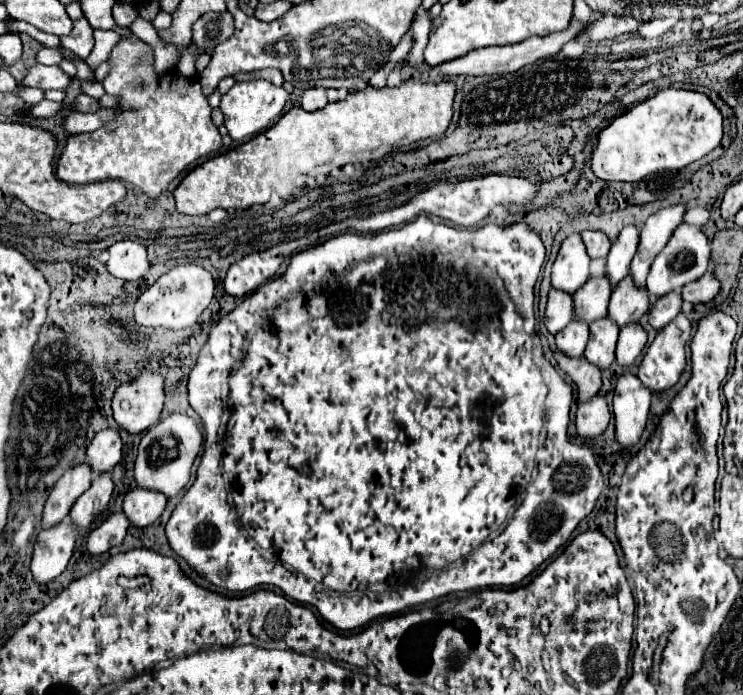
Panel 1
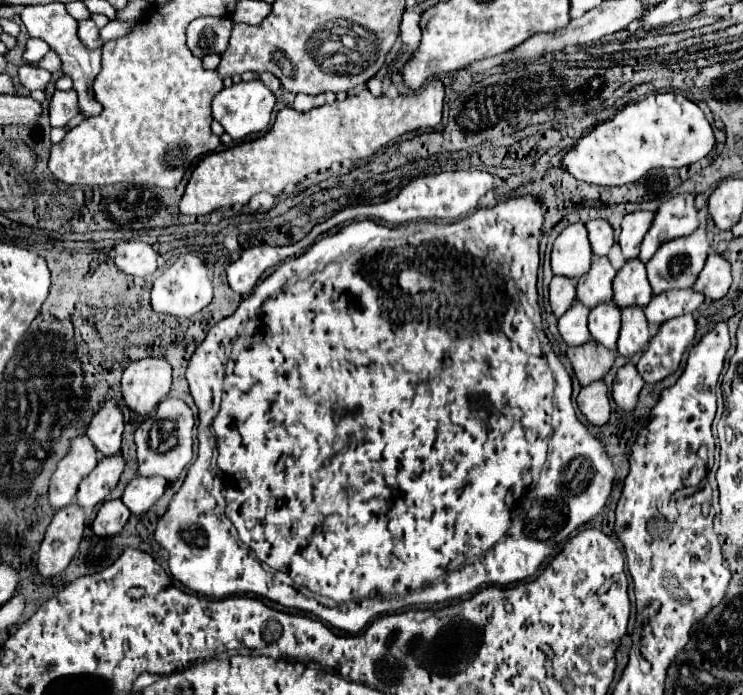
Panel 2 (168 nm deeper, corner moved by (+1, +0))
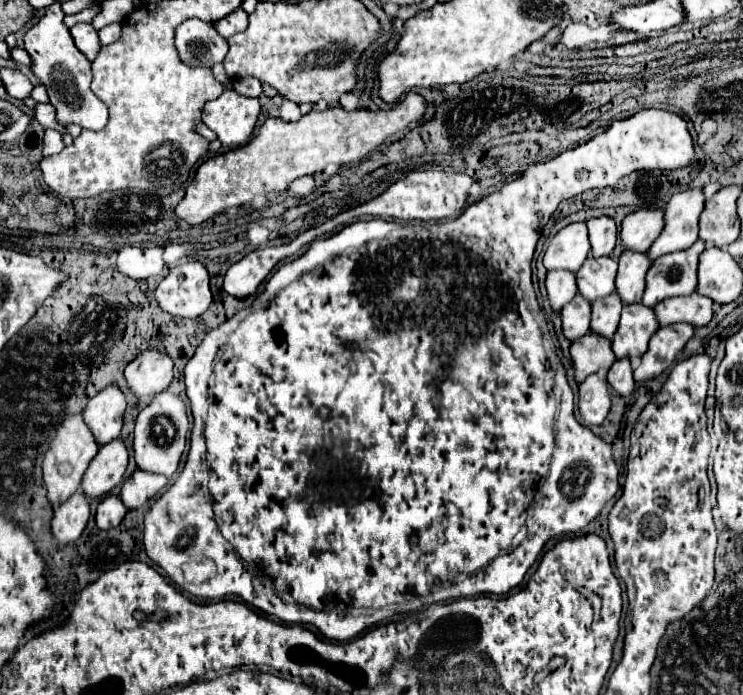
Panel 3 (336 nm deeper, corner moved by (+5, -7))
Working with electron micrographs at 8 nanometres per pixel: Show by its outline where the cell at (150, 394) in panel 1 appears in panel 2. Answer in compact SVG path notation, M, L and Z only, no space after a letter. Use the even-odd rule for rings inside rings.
M142 358L132 362L122 376L122 394L130 410L140 416L154 412L172 386L172 366L164 358Z

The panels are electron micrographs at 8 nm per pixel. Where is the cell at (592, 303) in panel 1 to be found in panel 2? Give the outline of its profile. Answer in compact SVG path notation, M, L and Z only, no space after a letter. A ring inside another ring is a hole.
M594 256L592 268L578 280L578 302L594 308L594 304L612 300L612 280L616 270L606 256Z

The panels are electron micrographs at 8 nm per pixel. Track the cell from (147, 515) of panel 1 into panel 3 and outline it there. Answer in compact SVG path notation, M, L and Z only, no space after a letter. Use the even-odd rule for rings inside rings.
M134 471L130 479L124 481L120 499L128 509L138 509L146 501L150 501L154 495L158 495L166 487L168 479L164 475L156 473L146 473L146 471Z

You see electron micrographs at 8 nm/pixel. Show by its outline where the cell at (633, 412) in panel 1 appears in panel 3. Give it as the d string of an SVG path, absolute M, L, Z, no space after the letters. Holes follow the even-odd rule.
M618 359L610 371L608 371L608 383L614 387L616 393L622 397L630 397L634 391L634 379L632 379L632 367L628 359Z

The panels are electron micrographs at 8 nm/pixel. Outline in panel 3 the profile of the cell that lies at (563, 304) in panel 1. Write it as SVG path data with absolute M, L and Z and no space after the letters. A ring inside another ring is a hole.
M548 271L546 291L548 291L548 299L550 299L552 309L558 313L578 293L576 275L570 271Z

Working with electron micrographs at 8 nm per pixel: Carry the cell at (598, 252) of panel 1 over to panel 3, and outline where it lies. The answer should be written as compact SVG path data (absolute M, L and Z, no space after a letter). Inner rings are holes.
M610 217L590 219L590 221L588 221L588 231L590 231L592 255L594 255L594 257L610 255L612 249L614 249L614 245L616 245L616 237L618 237L616 223L614 223Z

